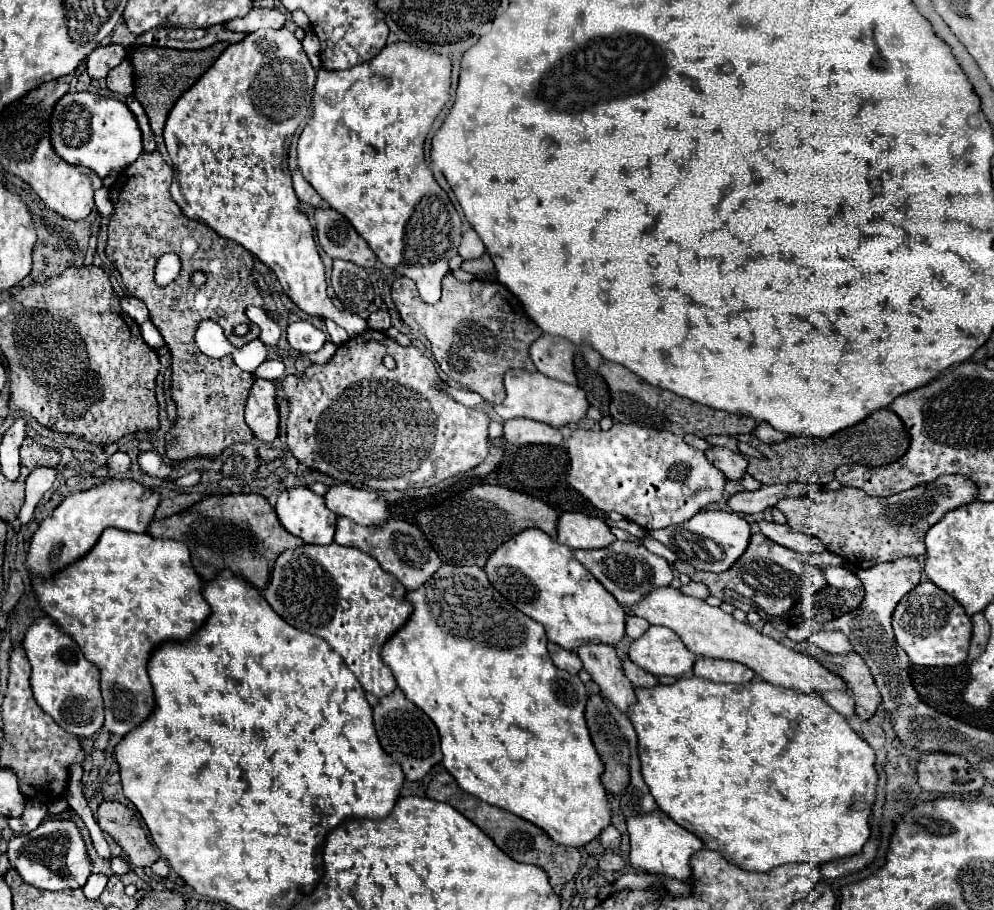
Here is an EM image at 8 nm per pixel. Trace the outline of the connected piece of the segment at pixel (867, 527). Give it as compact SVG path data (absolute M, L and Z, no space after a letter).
M943 475L937 479L937 483L927 483L921 487L913 487L905 493L897 493L891 497L869 497L863 491L857 491L853 487L841 487L839 491L815 491L801 499L783 499L775 505L785 517L787 525L793 531L801 531L805 535L813 535L821 539L821 543L835 555L841 555L843 559L855 563L857 567L873 567L877 563L895 561L897 557L905 557L911 553L925 553L925 533L929 527L933 527L939 519L943 519L949 511L971 503L975 499L977 487L963 475Z

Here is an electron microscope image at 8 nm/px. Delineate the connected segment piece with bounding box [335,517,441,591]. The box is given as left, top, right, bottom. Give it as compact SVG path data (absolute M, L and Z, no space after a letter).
M339 517L337 519L337 529L335 529L335 543L339 545L351 545L357 547L365 553L369 553L373 559L379 561L379 565L395 575L407 591L417 589L419 585L423 585L439 567L441 567L441 559L435 553L435 549L431 547L431 543L425 539L425 535L421 533L421 529L413 523L407 523L403 519L387 519L381 525L359 525L353 523L351 519Z

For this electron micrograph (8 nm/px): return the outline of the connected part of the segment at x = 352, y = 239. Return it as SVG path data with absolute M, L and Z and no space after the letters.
M315 209L317 239L331 259L351 261L359 267L373 267L377 257L365 239L335 209Z

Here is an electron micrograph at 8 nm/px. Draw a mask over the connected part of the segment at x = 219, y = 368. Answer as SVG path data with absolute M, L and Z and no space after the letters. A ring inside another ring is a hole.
M143 151L135 163L119 173L113 185L117 191L109 191L113 213L109 215L107 225L109 237L105 255L121 273L121 281L127 291L133 297L145 301L151 323L161 331L165 345L171 349L173 373L169 393L177 407L177 417L165 435L165 449L171 461L181 461L195 455L215 457L233 441L251 441L253 431L249 431L243 419L243 409L249 389L255 381L253 375L237 369L231 359L213 359L203 355L195 345L193 333L199 321L213 319L223 327L225 337L235 347L243 347L261 333L261 329L247 319L245 309L249 305L259 305L265 309L265 301L255 285L253 253L229 239L219 237L211 227L187 219L169 195L171 179L173 169L165 163L159 151ZM165 253L179 255L181 273L175 283L161 289L153 283L153 273L157 261ZM193 271L203 271L207 275L207 283L201 287L201 291L195 291L189 285ZM239 323L247 323L251 327L245 337L233 335L233 327ZM227 361L231 363L229 369L225 367Z

